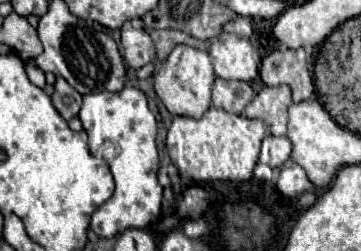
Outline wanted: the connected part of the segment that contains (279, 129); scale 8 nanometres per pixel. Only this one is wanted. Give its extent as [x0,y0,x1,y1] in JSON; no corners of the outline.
[243,85,291,135]

